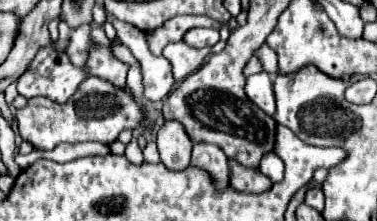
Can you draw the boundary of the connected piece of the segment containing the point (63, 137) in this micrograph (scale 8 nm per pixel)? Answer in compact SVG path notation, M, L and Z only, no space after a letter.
M86 77L78 91L66 101L56 103L46 97L34 97L24 109L16 113L18 131L24 141L32 143L36 149L54 149L60 143L82 143L100 141L110 145L118 139L122 129L136 129L144 119L144 111L132 99L128 89L118 89L100 77Z

